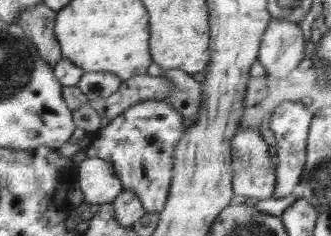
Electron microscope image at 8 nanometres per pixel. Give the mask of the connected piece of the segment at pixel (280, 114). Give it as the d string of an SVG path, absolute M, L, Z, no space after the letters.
M283 102L273 109L269 127L277 140L277 167L276 167L276 191L273 198L289 197L293 195L300 177L304 173L304 165L307 163L307 133L313 113L299 102Z

